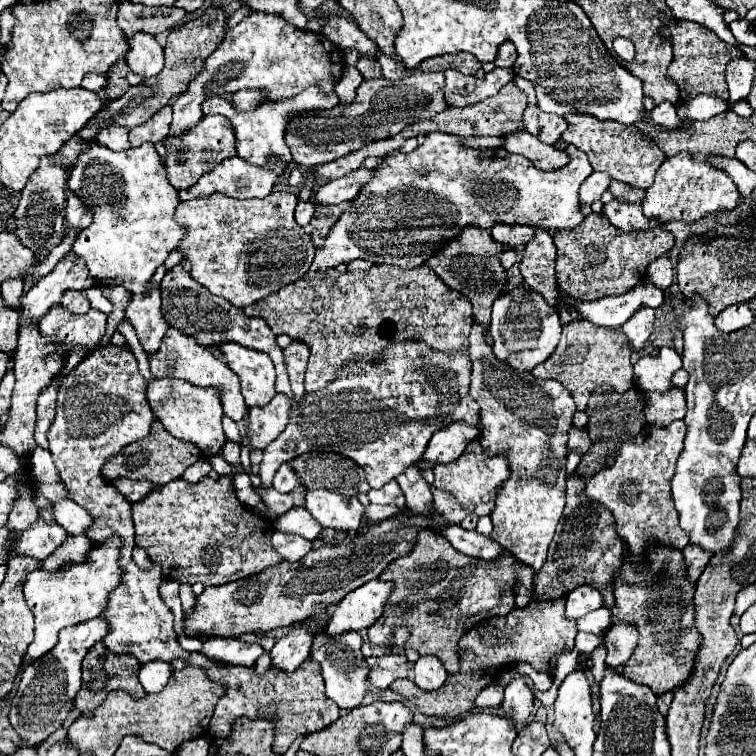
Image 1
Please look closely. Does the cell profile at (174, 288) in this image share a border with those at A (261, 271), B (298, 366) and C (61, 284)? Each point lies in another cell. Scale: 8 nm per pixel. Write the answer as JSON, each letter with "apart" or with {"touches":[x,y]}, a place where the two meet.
{"A":{"touches":[207,288]},"B":{"touches":[285,364]},"C":"apart"}

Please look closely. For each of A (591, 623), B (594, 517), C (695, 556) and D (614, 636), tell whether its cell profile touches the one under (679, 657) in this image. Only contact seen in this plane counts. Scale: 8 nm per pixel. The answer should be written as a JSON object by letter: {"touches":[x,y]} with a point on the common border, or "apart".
{"A":{"touches":[611,617]},"B":{"touches":[613,581]},"C":{"touches":[686,568]},"D":{"touches":[638,636]}}

